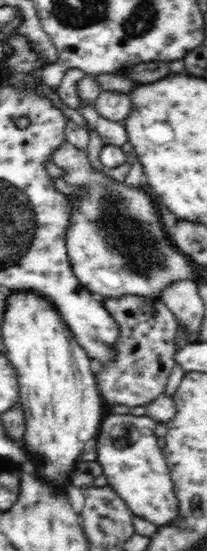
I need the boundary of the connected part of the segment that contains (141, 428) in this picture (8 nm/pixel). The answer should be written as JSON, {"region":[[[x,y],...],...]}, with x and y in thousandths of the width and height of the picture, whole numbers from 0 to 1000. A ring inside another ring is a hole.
{"region":[[[633,750],[585,755],[565,755],[565,751],[517,755],[507,762],[488,762],[488,777],[478,777],[464,793],[464,835],[493,846],[493,860],[512,864],[527,884],[614,915],[647,935],[768,958],[860,944],[860,906],[841,893],[816,844],[797,835],[792,820],[758,806],[758,791],[652,791],[643,799],[633,799],[633,791],[604,791],[604,788],[710,788],[710,784],[729,784],[729,773],[749,773],[758,768],[720,755],[652,755]]]}

